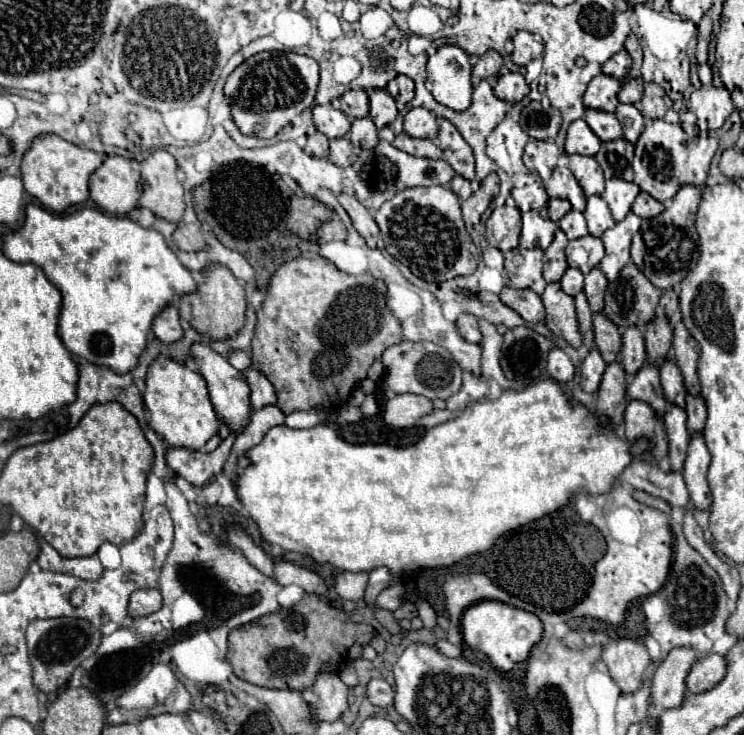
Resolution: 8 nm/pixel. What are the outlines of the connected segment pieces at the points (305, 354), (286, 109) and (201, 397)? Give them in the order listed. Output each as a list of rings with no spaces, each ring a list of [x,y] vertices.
[[[297,258],[297,260],[291,260],[291,262],[285,262],[283,266],[277,268],[275,276],[271,278],[271,284],[267,288],[267,296],[265,296],[265,302],[261,306],[261,310],[257,312],[257,332],[255,332],[255,338],[253,338],[253,352],[251,352],[251,358],[253,358],[253,366],[257,370],[261,370],[265,374],[265,378],[273,384],[275,388],[275,394],[277,394],[277,408],[287,416],[287,414],[293,414],[297,410],[315,410],[315,408],[325,408],[325,406],[335,406],[335,404],[343,404],[347,402],[351,390],[357,388],[357,384],[361,380],[367,378],[367,370],[369,366],[375,362],[375,360],[381,360],[381,354],[393,346],[393,344],[399,344],[403,340],[403,330],[401,330],[401,322],[393,316],[393,312],[387,308],[387,302],[385,302],[385,292],[387,292],[387,286],[381,278],[375,278],[371,274],[359,274],[359,276],[353,276],[353,274],[347,274],[347,272],[341,272],[333,262],[329,262],[327,258]]]
[[[259,52],[239,64],[227,78],[223,94],[231,98],[231,116],[241,134],[273,138],[297,114],[313,104],[319,84],[319,66],[295,52]]]
[[[159,356],[149,366],[143,402],[151,412],[151,428],[173,448],[201,450],[219,432],[219,418],[213,410],[207,382],[195,368],[189,368],[187,364]]]

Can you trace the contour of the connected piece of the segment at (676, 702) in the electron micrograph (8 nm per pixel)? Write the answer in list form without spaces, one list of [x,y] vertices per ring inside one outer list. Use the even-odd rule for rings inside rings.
[[[673,648],[653,676],[651,706],[659,710],[681,706],[687,696],[685,678],[695,662],[697,652],[693,648]]]

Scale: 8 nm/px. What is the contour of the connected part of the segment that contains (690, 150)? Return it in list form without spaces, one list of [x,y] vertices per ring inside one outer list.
[[[661,118],[651,120],[635,144],[635,158],[633,158],[635,180],[633,182],[643,192],[651,194],[655,200],[667,202],[685,184],[693,184],[693,186],[705,184],[715,150],[717,150],[715,138],[689,136],[679,124],[669,124]]]

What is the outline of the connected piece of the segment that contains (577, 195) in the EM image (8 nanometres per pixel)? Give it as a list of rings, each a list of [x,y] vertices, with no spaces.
[[[557,166],[553,170],[551,178],[545,182],[545,190],[549,198],[565,198],[571,202],[573,210],[585,210],[585,194],[567,166]]]

